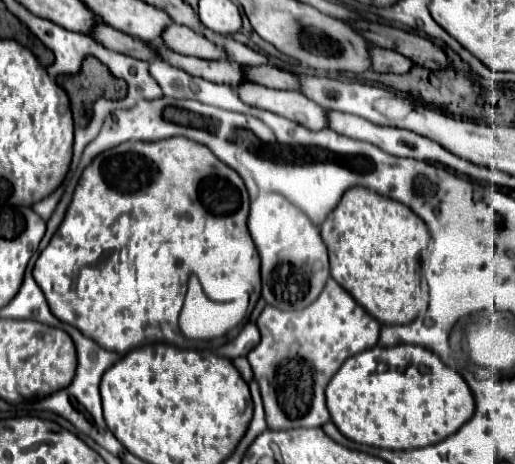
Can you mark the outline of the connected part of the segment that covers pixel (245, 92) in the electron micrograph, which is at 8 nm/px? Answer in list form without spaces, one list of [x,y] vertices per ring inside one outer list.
[[[249,81],[237,85],[235,91],[245,103],[259,107],[259,109],[267,109],[271,113],[277,113],[285,119],[291,119],[291,121],[311,129],[311,131],[321,131],[321,129],[329,127],[327,109],[313,103],[303,93],[277,91],[277,89],[261,87],[261,85],[255,85]]]

